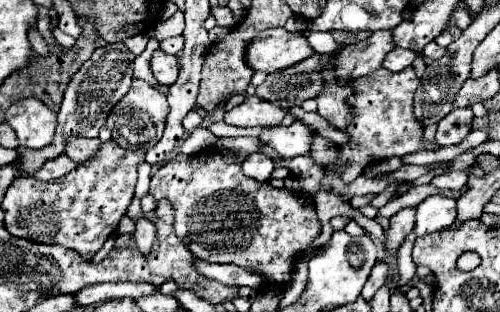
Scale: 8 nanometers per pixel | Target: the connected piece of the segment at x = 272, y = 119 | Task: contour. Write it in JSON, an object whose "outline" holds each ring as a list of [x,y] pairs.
{"outline":[[[253,95],[235,109],[227,111],[225,123],[235,127],[273,127],[285,119],[285,113],[285,109]]]}

